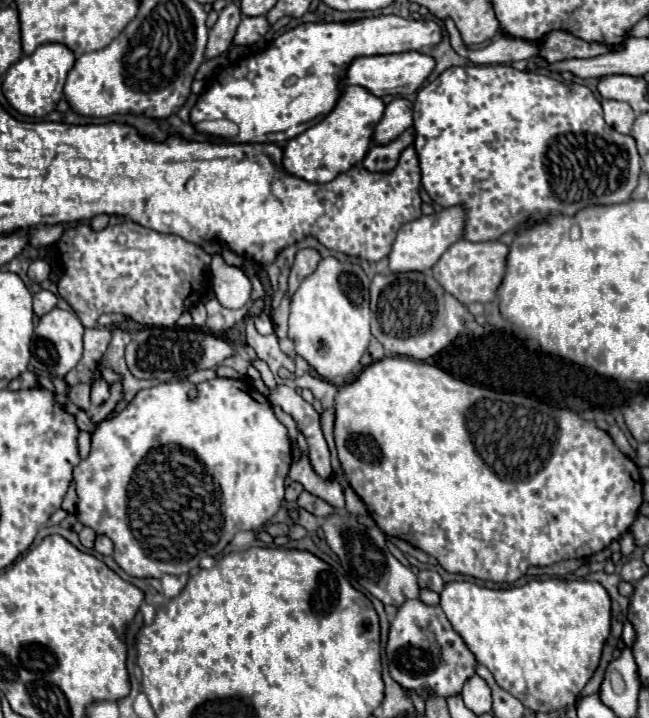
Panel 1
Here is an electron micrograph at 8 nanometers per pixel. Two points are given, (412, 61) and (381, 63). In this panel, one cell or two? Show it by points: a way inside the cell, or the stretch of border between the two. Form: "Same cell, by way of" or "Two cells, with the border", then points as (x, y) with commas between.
Same cell, by way of (408, 60), (388, 71)

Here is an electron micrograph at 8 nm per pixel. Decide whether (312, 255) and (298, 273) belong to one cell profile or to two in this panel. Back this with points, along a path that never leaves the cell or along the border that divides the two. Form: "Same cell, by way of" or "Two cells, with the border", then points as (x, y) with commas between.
Same cell, by way of (302, 263)

